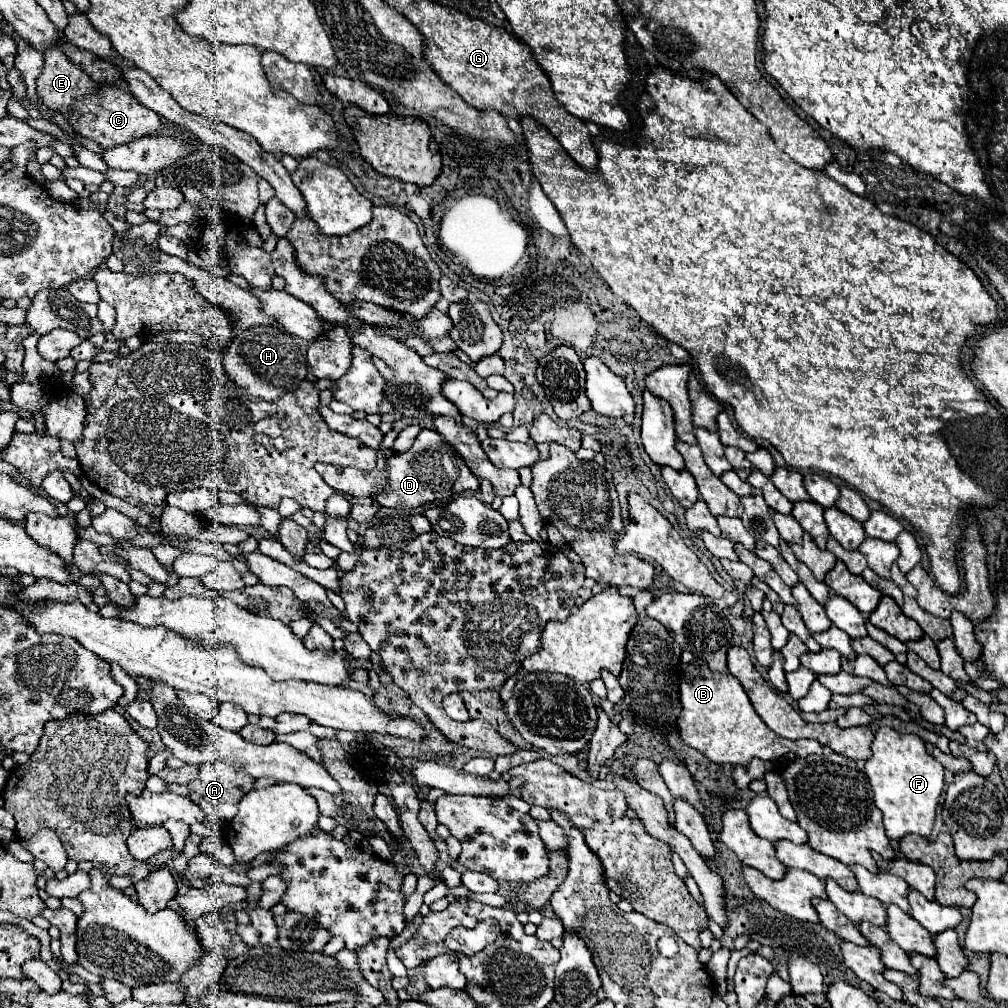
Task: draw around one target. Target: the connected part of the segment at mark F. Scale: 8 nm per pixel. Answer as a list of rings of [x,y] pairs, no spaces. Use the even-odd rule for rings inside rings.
[[[879,728],[871,750],[873,756],[865,762],[865,772],[875,794],[873,802],[883,812],[887,836],[891,840],[901,840],[905,834],[929,836],[943,792],[943,766],[927,754],[925,742],[919,736],[901,734],[893,728]]]

